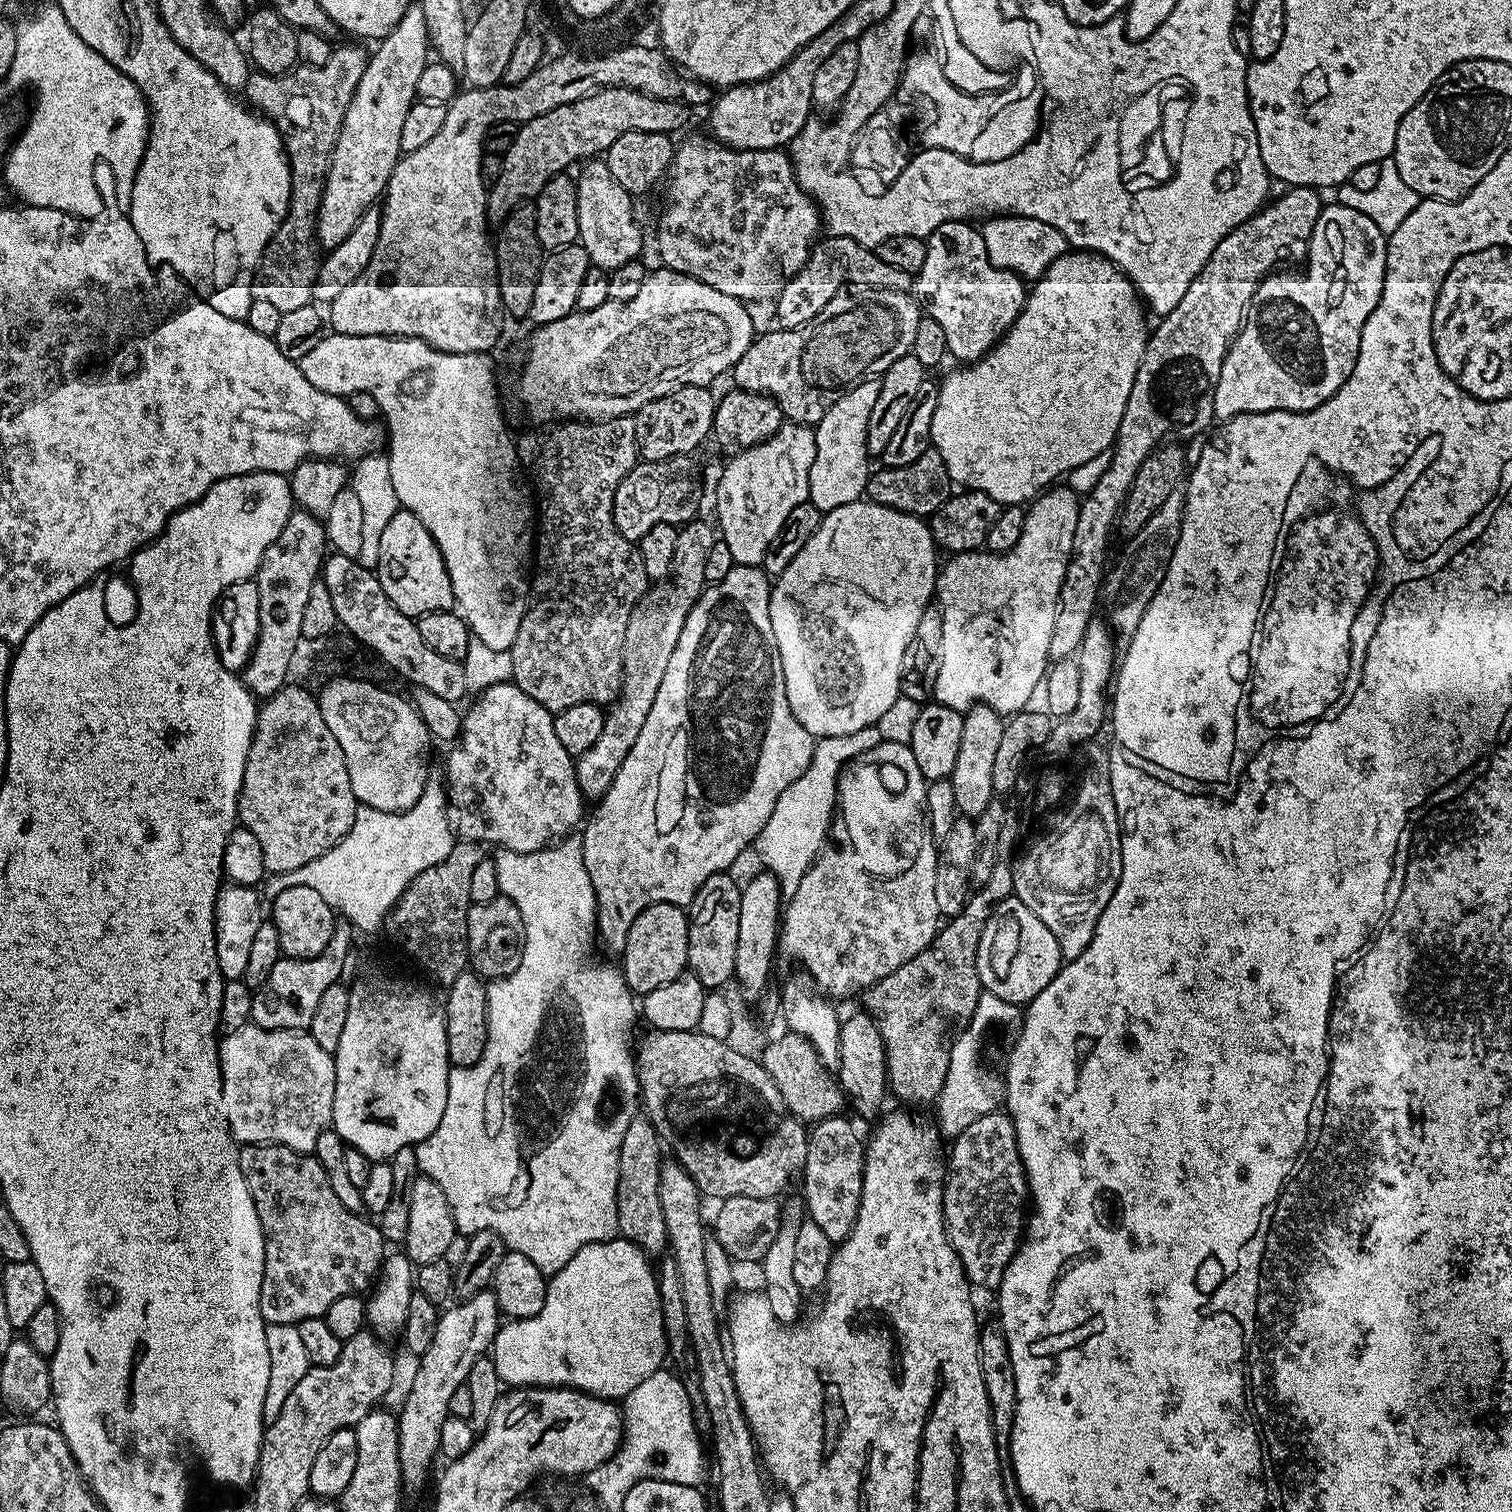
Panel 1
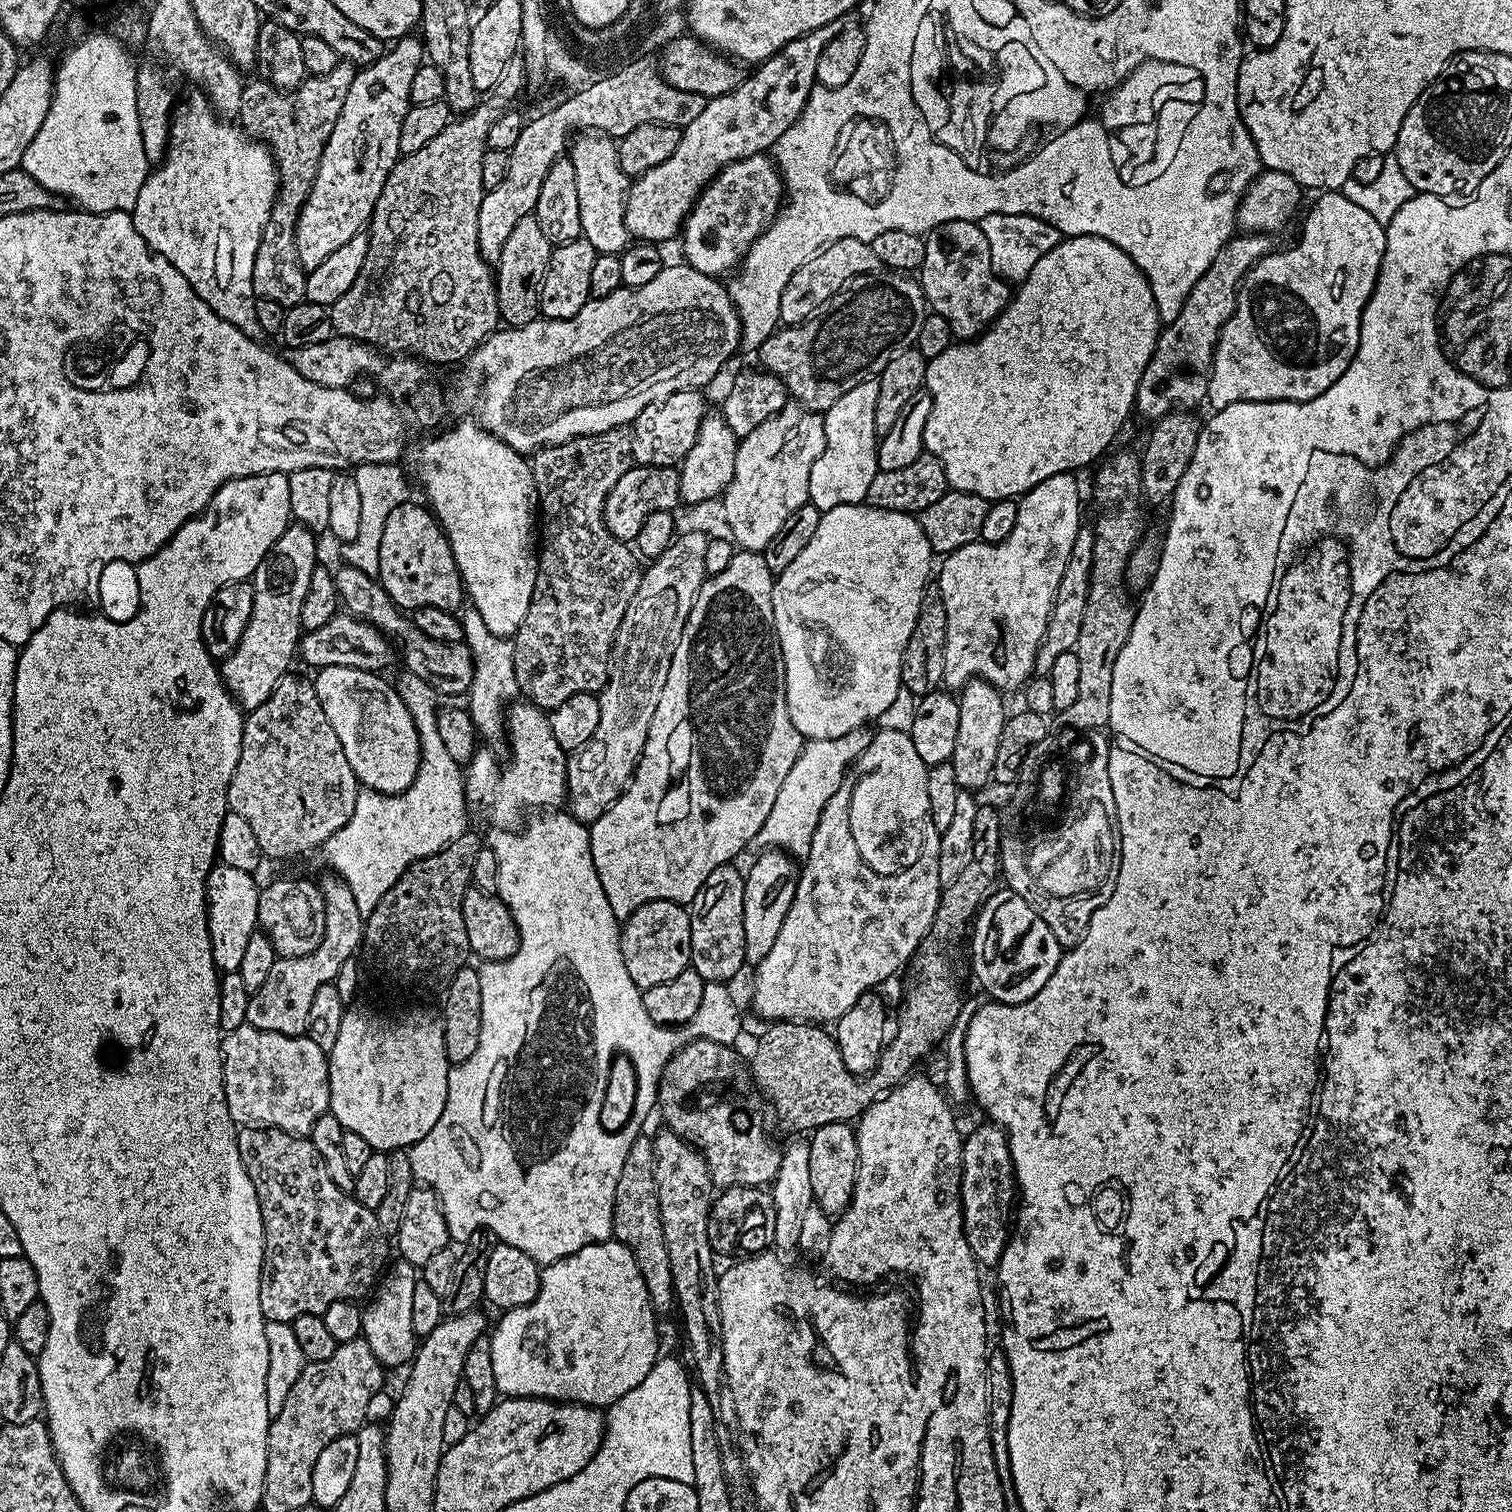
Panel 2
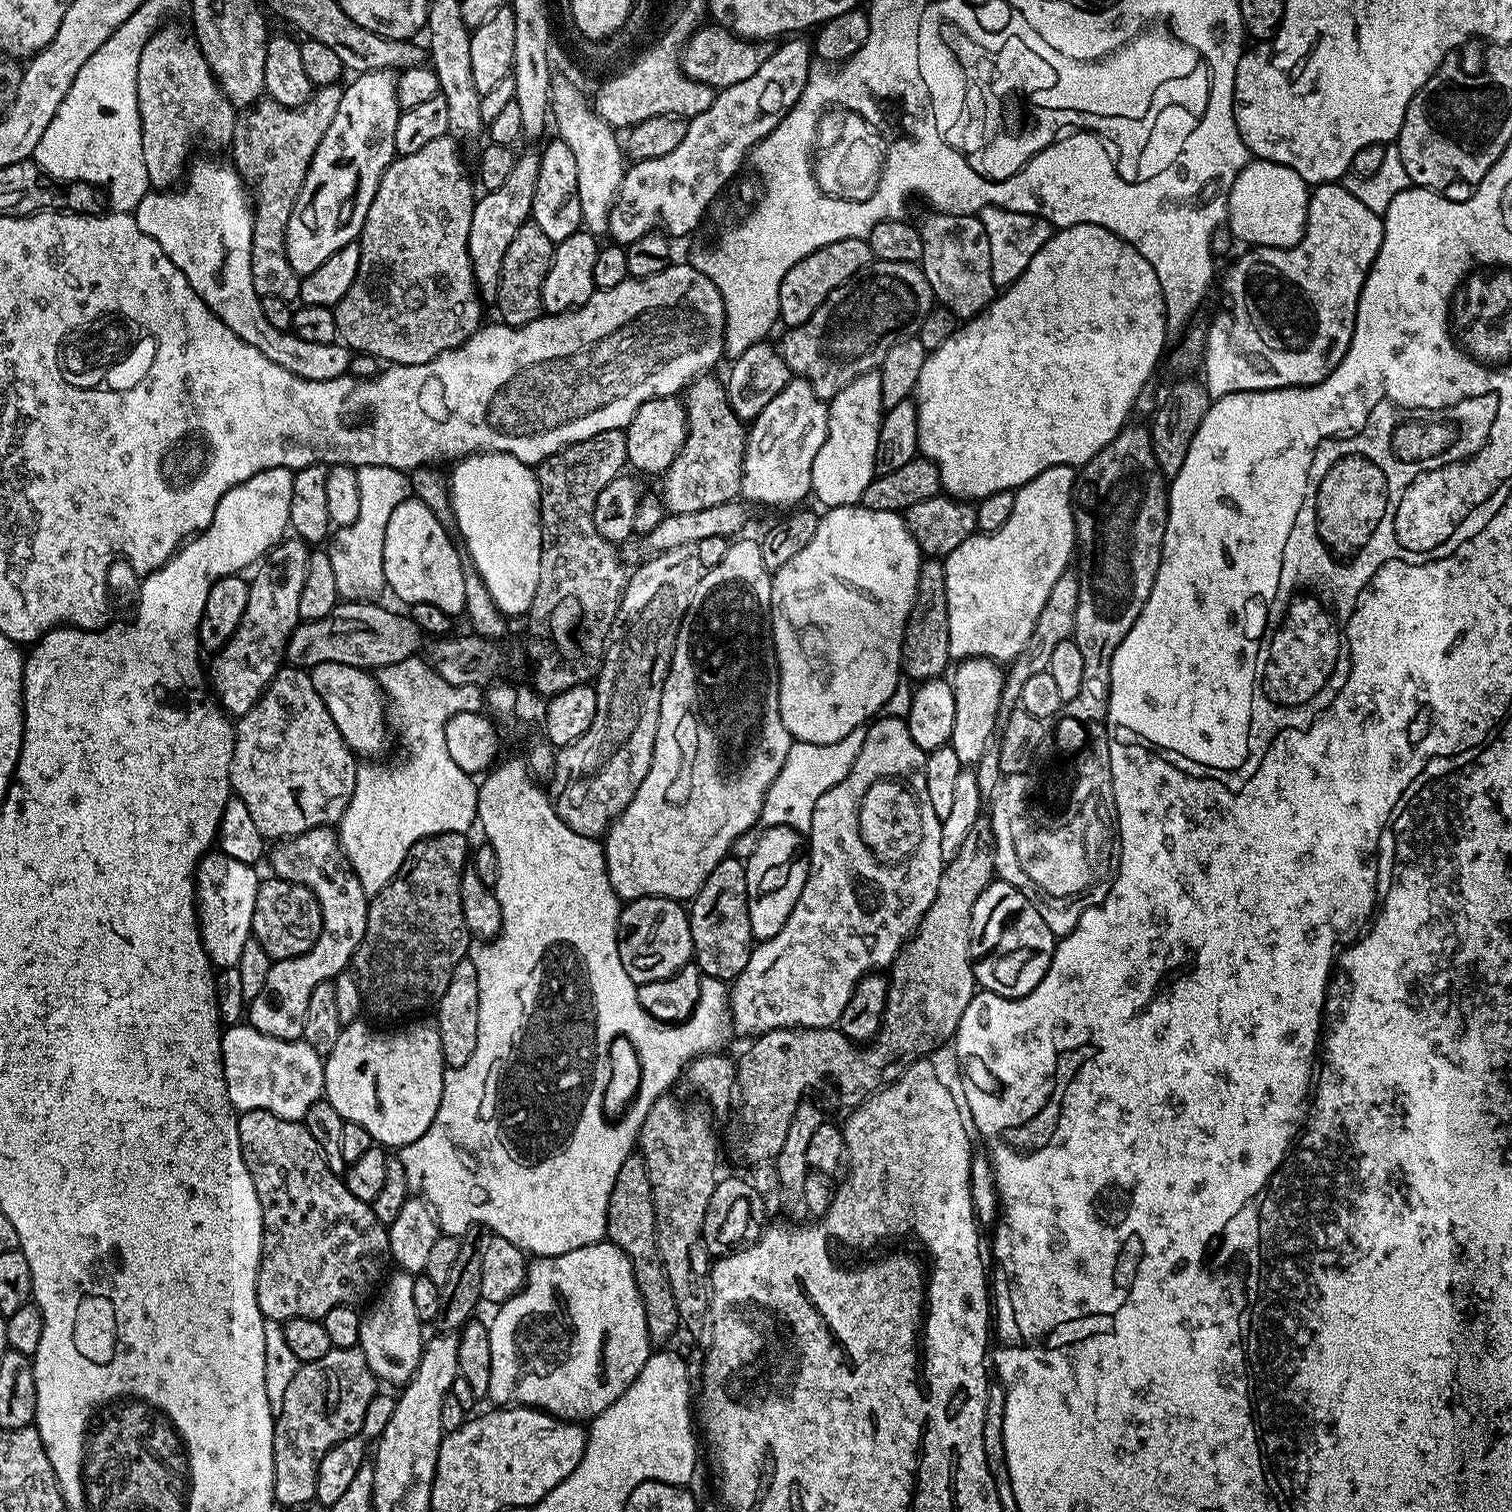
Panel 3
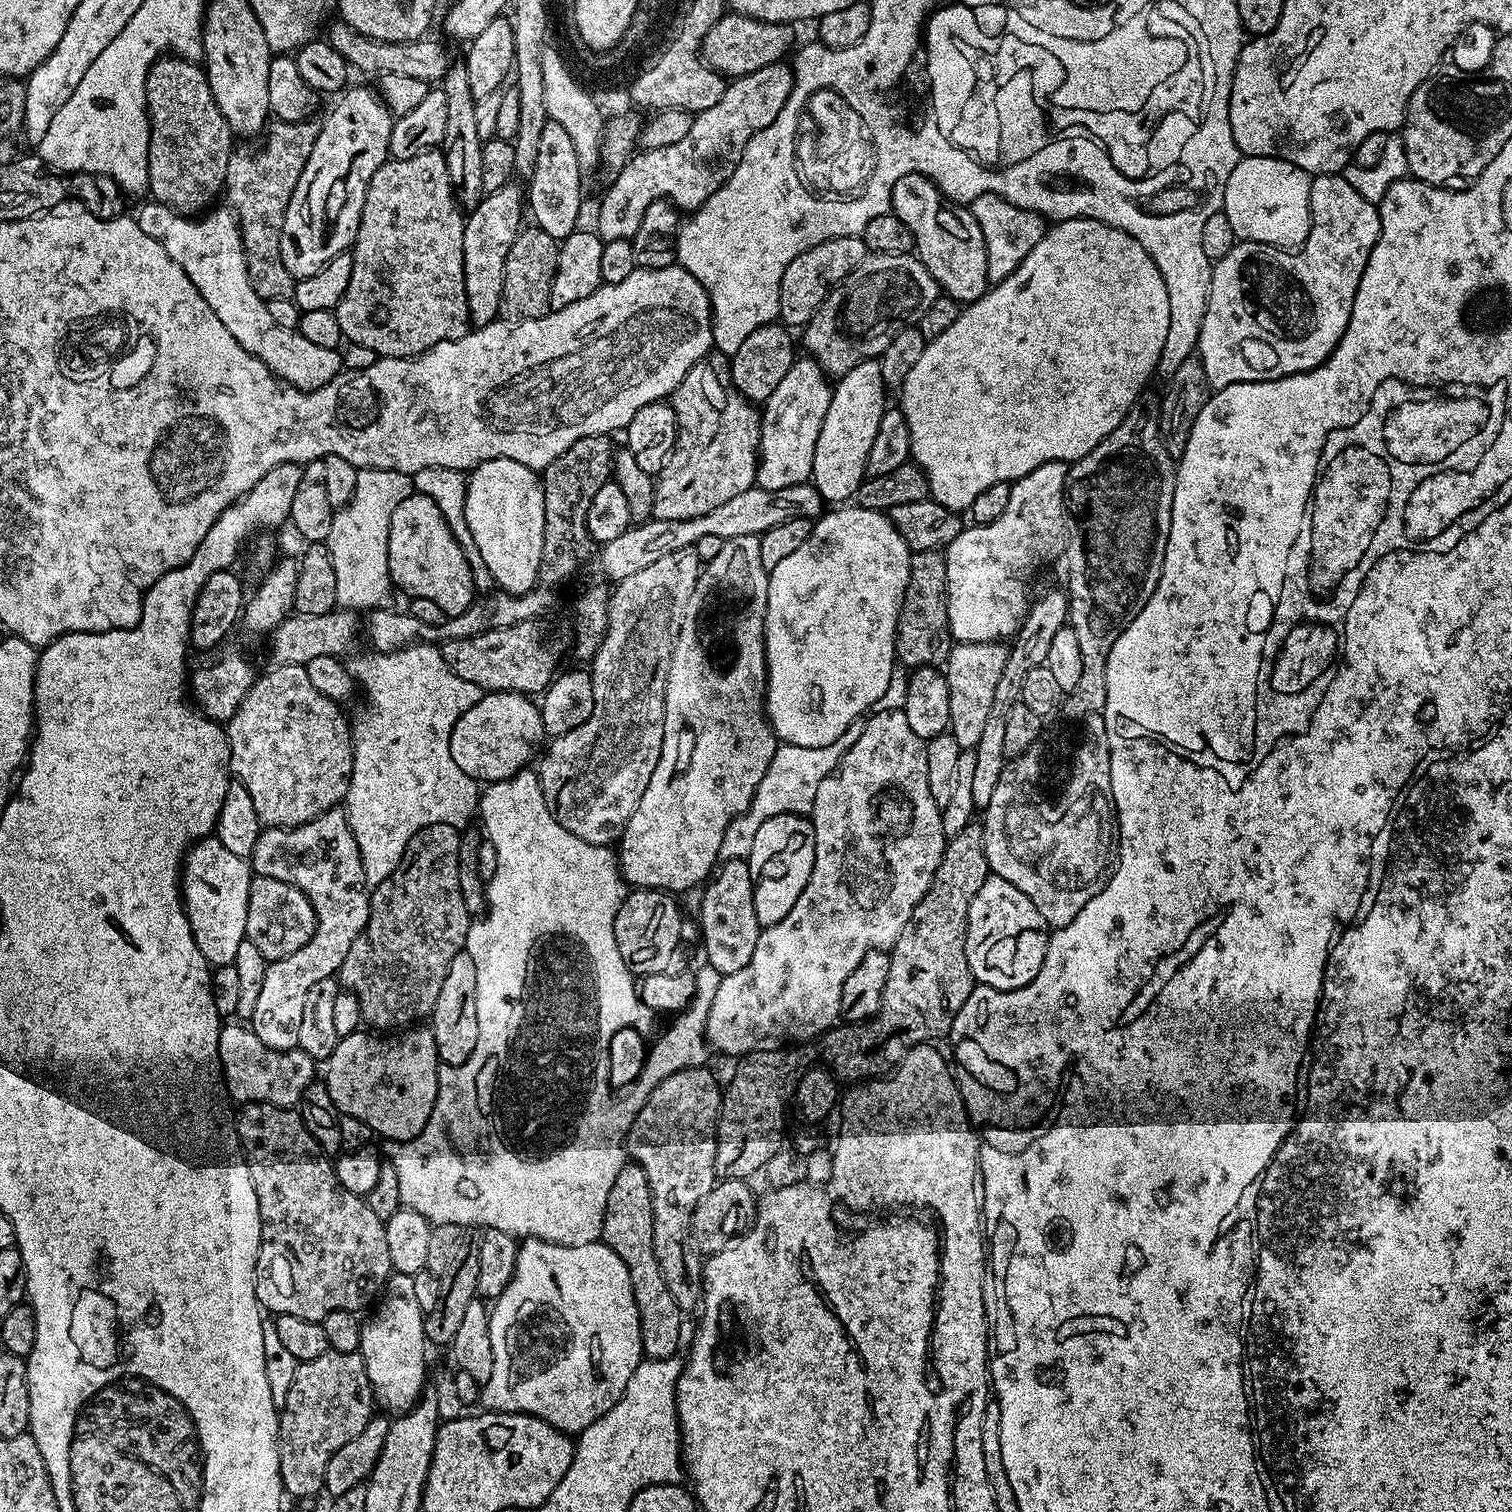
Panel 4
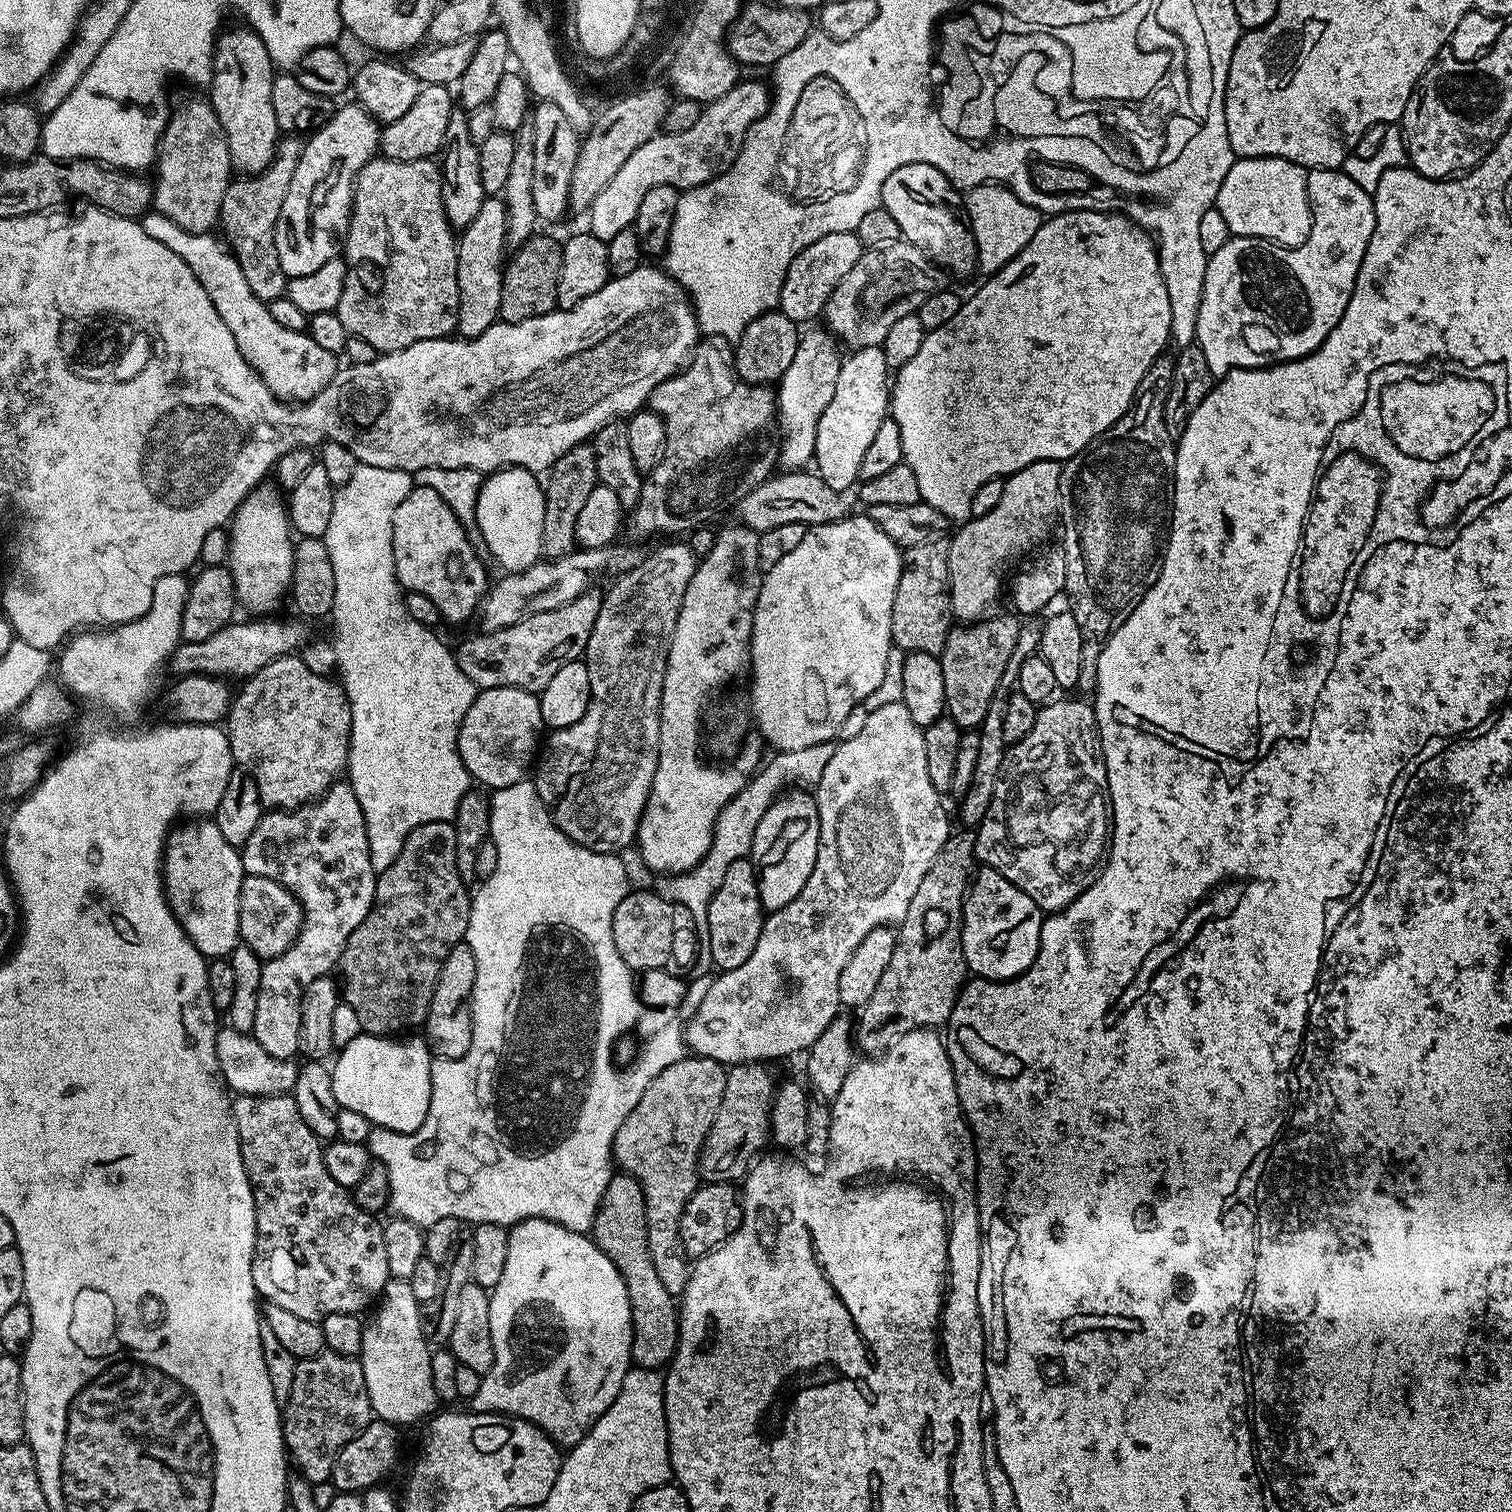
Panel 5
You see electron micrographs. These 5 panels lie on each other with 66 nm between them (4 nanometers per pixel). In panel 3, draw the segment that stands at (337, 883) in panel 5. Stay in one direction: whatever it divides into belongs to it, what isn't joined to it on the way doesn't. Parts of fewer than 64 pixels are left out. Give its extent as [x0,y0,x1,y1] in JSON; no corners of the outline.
[246,827,370,1040]

